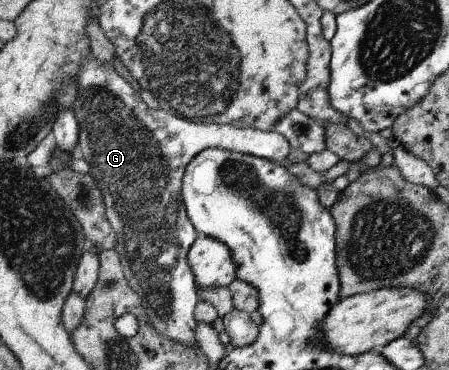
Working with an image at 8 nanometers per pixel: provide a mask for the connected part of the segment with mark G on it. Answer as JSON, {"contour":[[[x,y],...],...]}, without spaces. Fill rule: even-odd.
{"contour":[[[92,54],[91,58],[80,67],[80,73],[76,75],[76,81],[78,81],[78,97],[75,101],[75,107],[72,109],[76,113],[79,127],[79,140],[76,152],[79,157],[89,164],[90,168],[88,173],[92,179],[95,179],[98,187],[100,187],[100,191],[102,191],[106,217],[108,217],[108,223],[110,223],[110,227],[114,229],[114,233],[116,233],[119,242],[119,245],[115,247],[115,250],[121,258],[124,277],[126,277],[126,281],[128,281],[130,287],[134,289],[134,293],[138,293],[141,297],[142,309],[144,309],[146,315],[148,315],[150,323],[154,325],[154,331],[156,331],[156,333],[162,333],[164,337],[168,337],[168,339],[172,339],[172,341],[178,341],[182,347],[184,347],[184,345],[190,347],[190,349],[192,349],[192,347],[199,347],[198,343],[196,343],[196,325],[198,325],[198,322],[194,317],[194,310],[196,309],[196,304],[199,302],[200,297],[198,295],[196,282],[194,281],[194,275],[192,275],[192,269],[190,269],[190,265],[188,265],[188,251],[192,247],[194,241],[196,241],[198,233],[187,215],[184,199],[182,197],[182,180],[185,168],[188,167],[188,163],[196,157],[197,153],[207,149],[228,150],[242,153],[242,155],[253,155],[254,157],[284,164],[285,161],[288,161],[288,154],[291,151],[290,144],[286,141],[286,138],[282,137],[276,130],[260,131],[259,129],[251,127],[238,129],[235,125],[196,123],[195,121],[188,121],[188,119],[176,115],[172,110],[162,106],[158,109],[150,109],[142,98],[140,98],[140,95],[134,91],[134,87],[116,71],[112,63],[106,63],[106,65],[104,65],[104,63],[100,63],[98,59],[92,57]]]}

